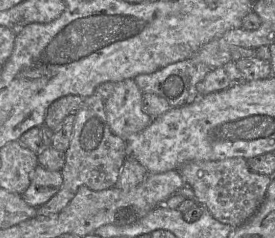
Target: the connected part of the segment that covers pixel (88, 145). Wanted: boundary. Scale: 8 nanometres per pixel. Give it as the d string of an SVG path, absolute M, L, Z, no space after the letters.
M94 93L84 98L83 105L75 114L72 137L65 151L65 164L61 170L63 183L50 200L36 208L37 217L60 213L82 186L94 191L114 187L127 157L125 140L115 135L110 129L102 97Z

